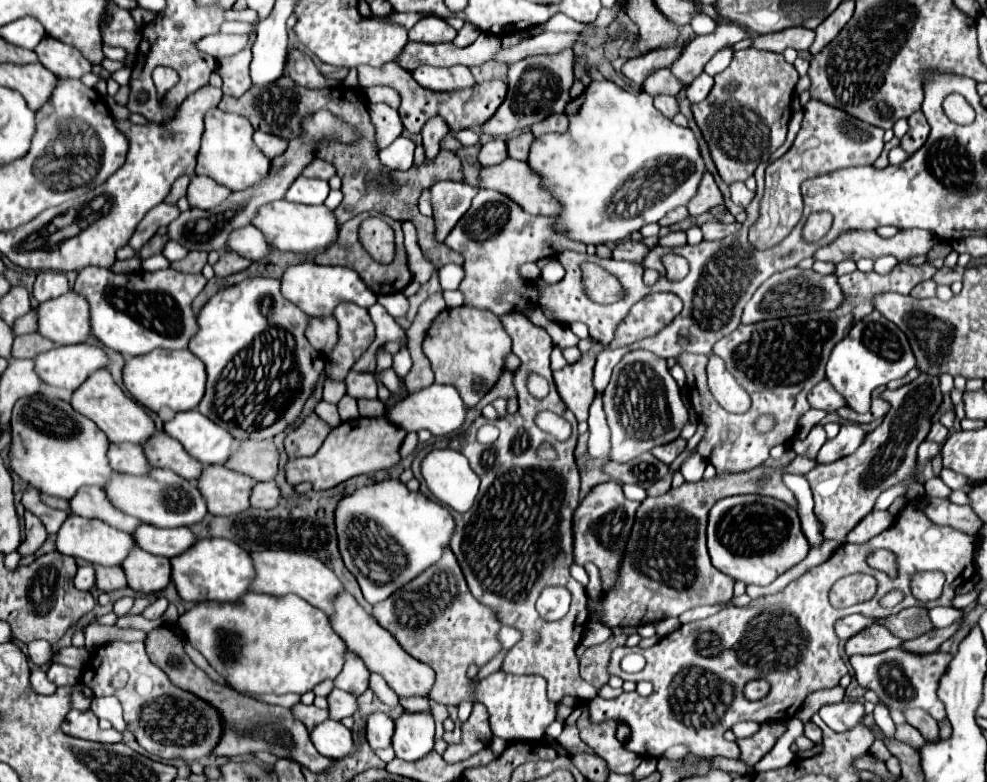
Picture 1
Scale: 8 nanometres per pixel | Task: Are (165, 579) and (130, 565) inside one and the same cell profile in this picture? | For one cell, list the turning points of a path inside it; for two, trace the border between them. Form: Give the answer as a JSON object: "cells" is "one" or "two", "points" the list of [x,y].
{"cells":"one","points":[[147,574]]}

